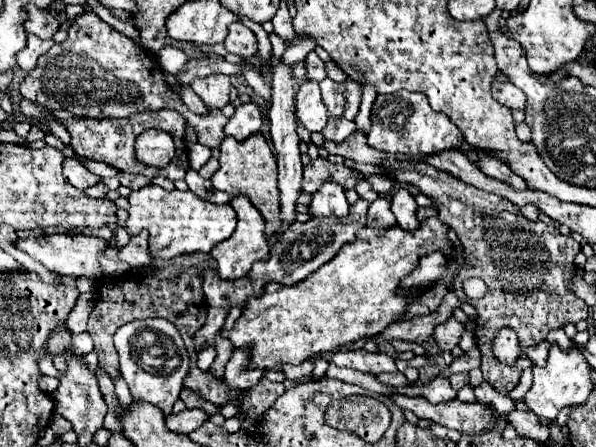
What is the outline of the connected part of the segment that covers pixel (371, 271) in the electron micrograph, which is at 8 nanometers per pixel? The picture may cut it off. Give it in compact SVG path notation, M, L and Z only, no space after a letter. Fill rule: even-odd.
M429 218L421 222L413 234L407 230L401 230L395 226L393 230L369 230L361 228L357 230L357 238L349 244L345 244L333 260L323 264L319 270L309 274L305 280L293 284L293 286L281 286L281 284L267 284L265 292L259 296L251 296L243 304L243 314L237 318L231 330L221 330L219 334L227 340L231 340L233 348L247 348L249 350L249 366L259 370L273 370L275 366L283 364L301 364L317 354L333 352L335 348L357 342L361 338L373 338L381 334L391 322L397 320L411 302L411 298L403 298L397 294L397 286L401 284L401 278L407 276L417 268L417 262L421 256L441 250L445 254L453 252L453 246L447 238L447 226L439 222L439 218Z

